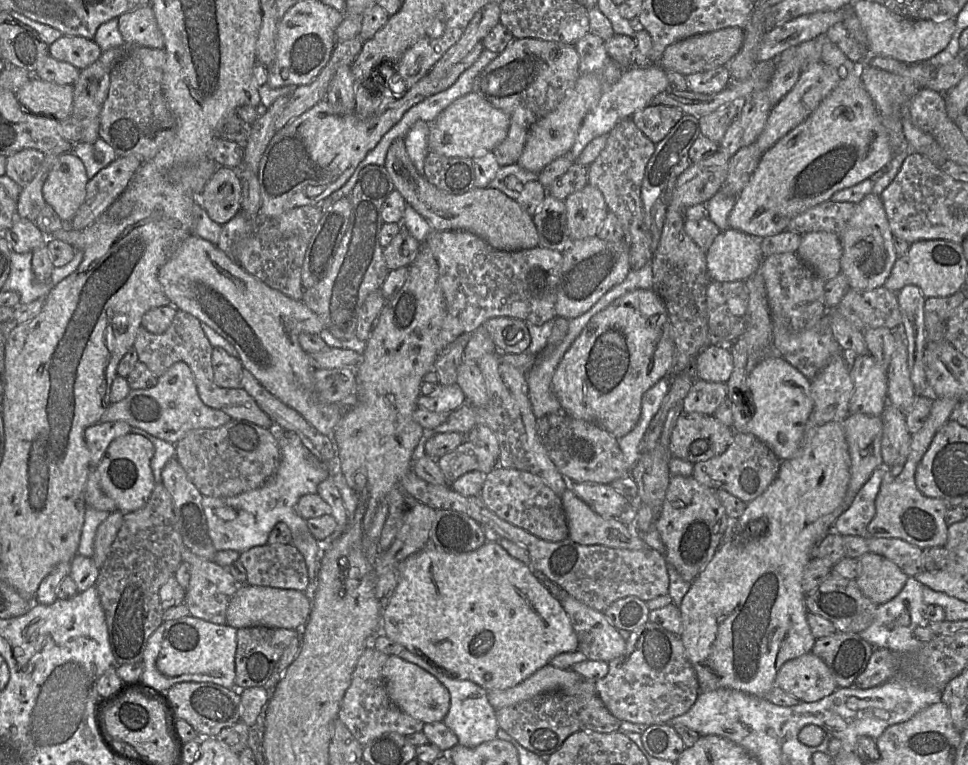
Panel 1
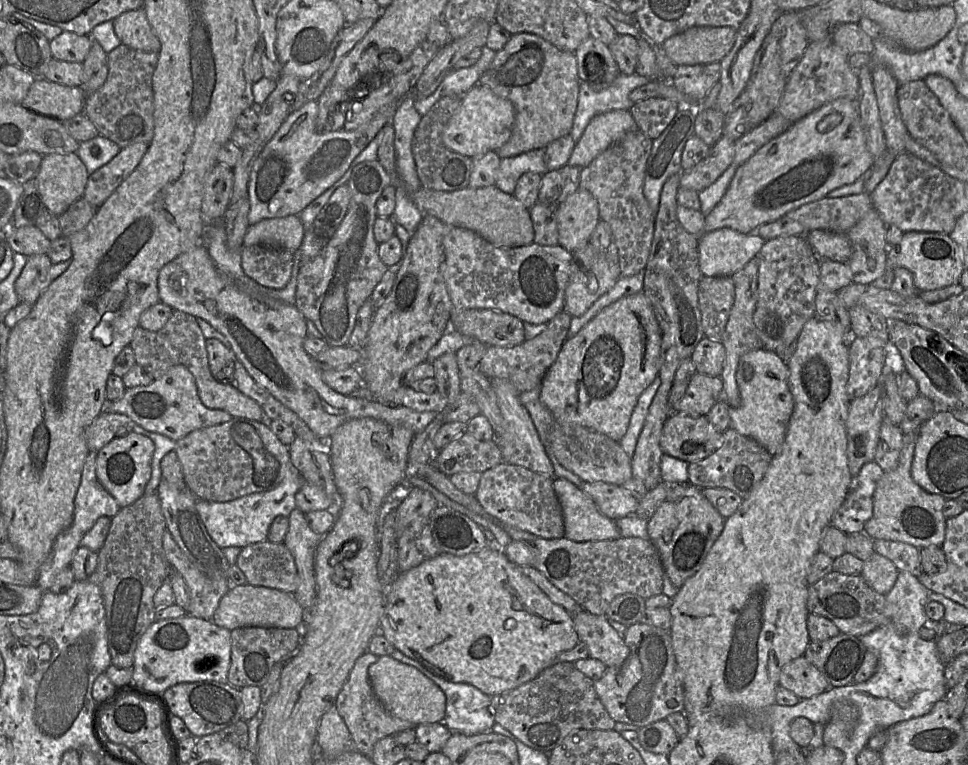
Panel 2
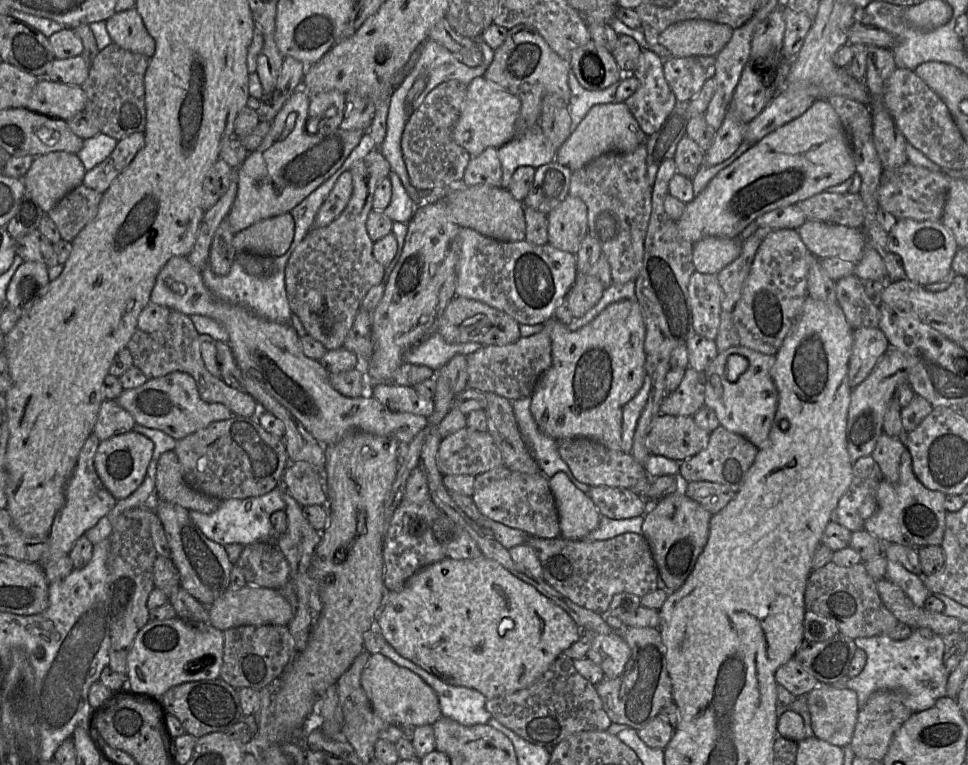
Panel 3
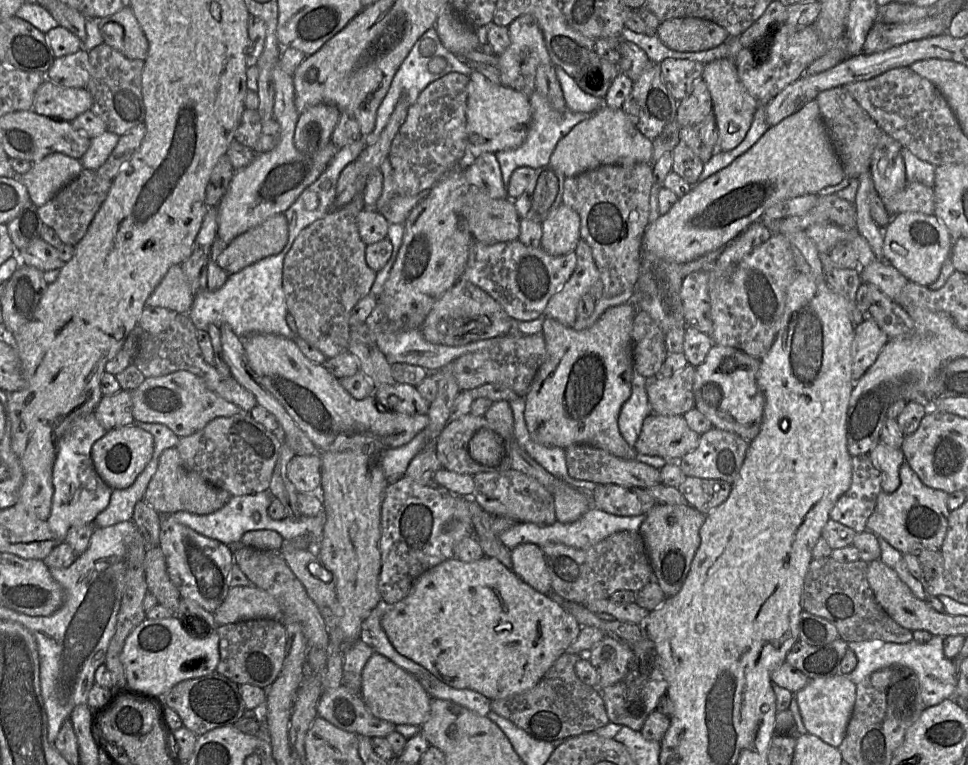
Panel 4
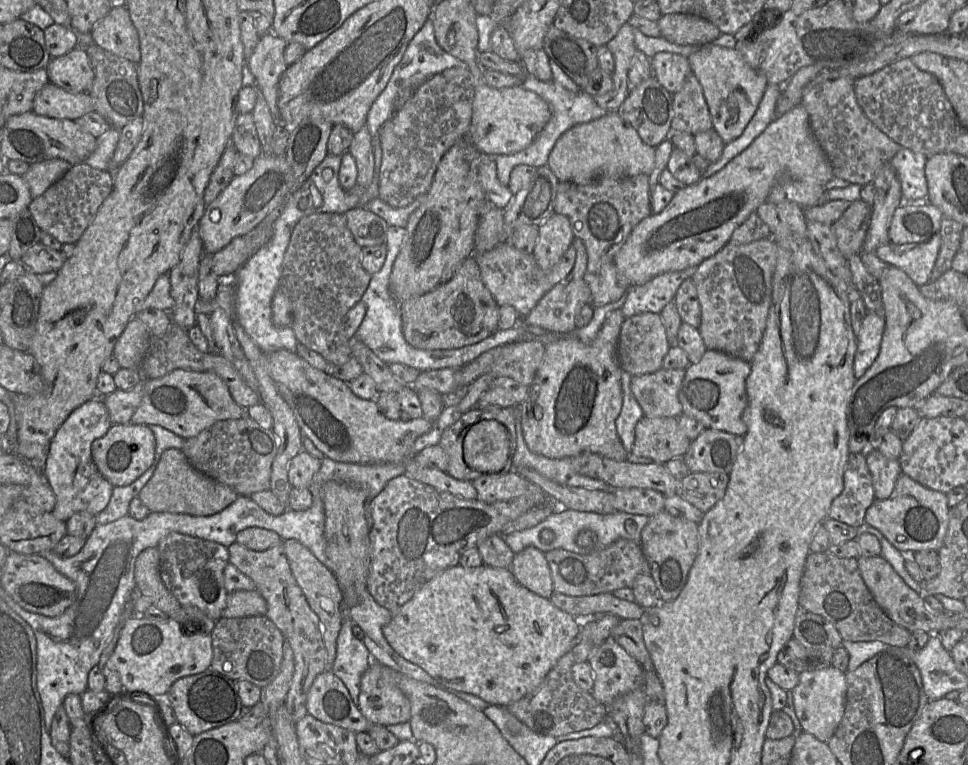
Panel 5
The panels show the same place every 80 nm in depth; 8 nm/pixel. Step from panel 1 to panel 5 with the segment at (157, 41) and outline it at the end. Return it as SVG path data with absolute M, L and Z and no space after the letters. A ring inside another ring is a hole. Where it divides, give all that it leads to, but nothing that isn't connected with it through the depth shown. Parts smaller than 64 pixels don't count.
M126 6L112 7L90 32L91 44L138 64L141 59L138 32Z

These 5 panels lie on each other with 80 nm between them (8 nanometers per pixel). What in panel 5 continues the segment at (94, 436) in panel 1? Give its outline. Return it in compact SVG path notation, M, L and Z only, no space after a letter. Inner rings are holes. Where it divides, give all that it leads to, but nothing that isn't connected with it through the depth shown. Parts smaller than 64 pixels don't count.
M143 379L130 390L115 390L113 393L103 397L108 409L112 424L130 424L137 408L142 402L145 384Z

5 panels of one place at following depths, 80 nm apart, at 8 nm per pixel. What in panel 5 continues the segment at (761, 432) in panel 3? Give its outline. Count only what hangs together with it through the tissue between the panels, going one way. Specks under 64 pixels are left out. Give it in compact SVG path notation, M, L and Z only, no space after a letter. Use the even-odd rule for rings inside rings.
M706 350L698 363L690 364L678 393L683 412L700 421L707 429L717 429L744 436L747 426L742 419L747 406L746 380L751 372L750 362L717 350Z

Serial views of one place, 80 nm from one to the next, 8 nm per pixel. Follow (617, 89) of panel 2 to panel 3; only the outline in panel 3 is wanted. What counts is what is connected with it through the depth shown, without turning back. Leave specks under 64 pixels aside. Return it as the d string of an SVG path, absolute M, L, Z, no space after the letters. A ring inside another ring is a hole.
M572 71L568 77L571 90L568 112L571 118L570 129L572 133L593 106L615 103L615 94L619 83L615 83L602 91L589 91L581 86Z

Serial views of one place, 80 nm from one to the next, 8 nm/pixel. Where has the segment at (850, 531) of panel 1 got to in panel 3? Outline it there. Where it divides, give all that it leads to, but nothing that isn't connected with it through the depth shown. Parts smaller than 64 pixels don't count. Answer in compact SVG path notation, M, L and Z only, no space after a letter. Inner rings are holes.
M869 456L853 464L852 482L831 513L830 521L851 532L864 529L866 520L876 511L877 488L883 479L879 465Z

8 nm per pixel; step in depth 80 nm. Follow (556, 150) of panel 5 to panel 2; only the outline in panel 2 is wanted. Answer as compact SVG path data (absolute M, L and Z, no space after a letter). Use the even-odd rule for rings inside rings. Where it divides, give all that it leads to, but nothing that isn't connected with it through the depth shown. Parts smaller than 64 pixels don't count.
M611 110L596 115L575 143L568 165L586 167L609 146L637 129L629 110Z

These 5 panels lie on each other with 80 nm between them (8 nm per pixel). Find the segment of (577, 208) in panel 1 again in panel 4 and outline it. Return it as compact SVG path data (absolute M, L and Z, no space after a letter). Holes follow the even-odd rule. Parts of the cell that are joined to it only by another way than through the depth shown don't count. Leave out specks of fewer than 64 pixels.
M561 204L542 223L540 247L550 255L560 256L575 251L580 239L580 217L569 206Z

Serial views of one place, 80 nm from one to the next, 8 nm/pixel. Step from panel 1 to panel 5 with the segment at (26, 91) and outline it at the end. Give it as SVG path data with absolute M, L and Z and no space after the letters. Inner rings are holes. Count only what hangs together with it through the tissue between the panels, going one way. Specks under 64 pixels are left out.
M49 82L36 94L32 111L43 117L75 121L94 111L94 105L90 93L71 93Z

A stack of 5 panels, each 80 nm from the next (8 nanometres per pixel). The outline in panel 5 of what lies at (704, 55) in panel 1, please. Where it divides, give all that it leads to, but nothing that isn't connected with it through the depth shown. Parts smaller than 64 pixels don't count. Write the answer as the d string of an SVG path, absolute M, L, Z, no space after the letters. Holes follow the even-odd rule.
M688 13L661 15L657 24L663 38L683 46L708 45L714 43L722 34L713 23Z

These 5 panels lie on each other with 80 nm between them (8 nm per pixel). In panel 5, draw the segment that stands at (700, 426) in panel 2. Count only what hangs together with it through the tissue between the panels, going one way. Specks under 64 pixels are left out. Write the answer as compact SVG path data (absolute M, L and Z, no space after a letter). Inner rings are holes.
M643 416L635 426L635 441L630 450L630 454L649 458L653 462L664 464L673 458L683 458L691 442L679 428L678 417Z

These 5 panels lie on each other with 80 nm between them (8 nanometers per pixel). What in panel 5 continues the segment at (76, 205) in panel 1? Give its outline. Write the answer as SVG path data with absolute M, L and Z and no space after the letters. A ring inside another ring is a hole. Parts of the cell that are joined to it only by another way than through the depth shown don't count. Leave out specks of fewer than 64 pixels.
M49 159L30 164L24 174L31 195L36 198L58 181L70 168L71 164L62 159Z

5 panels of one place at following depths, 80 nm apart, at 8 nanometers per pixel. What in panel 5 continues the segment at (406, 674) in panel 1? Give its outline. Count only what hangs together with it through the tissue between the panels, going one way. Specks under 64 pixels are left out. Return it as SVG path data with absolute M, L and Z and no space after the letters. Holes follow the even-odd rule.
M372 660L361 677L358 708L372 725L410 721L410 701L395 685L395 675L394 669Z

